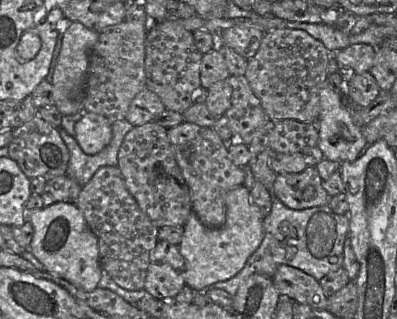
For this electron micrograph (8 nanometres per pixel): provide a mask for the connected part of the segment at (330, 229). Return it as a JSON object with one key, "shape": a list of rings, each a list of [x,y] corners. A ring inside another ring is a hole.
{"shape":[[[272,196],[272,209],[271,209],[270,214],[263,218],[263,231],[264,231],[264,236],[263,236],[263,240],[262,240],[259,248],[249,257],[249,259],[247,260],[244,268],[237,275],[235,275],[234,277],[232,277],[228,280],[217,282],[217,283],[211,285],[210,287],[208,287],[207,289],[202,289],[201,291],[194,290],[193,291],[193,296],[195,297],[195,295],[197,295],[197,294],[201,294],[202,291],[208,292],[209,289],[215,288],[215,289],[225,290],[231,296],[234,297],[236,295],[239,287],[241,286],[241,284],[249,276],[251,276],[253,274],[261,274],[265,277],[268,277],[268,278],[272,279],[272,277],[274,276],[274,274],[276,272],[277,267],[280,266],[280,265],[289,265],[289,266],[295,267],[295,268],[307,273],[308,275],[313,276],[318,281],[321,278],[323,278],[325,275],[327,275],[328,273],[336,271],[336,270],[343,267],[343,263],[344,263],[344,246],[345,246],[345,241],[348,238],[348,234],[349,234],[349,219],[348,219],[348,216],[338,215],[338,214],[334,213],[327,205],[312,207],[312,208],[306,208],[306,209],[303,209],[303,210],[293,210],[293,209],[290,209],[290,208],[286,207],[281,201],[279,201],[277,198]]]}

